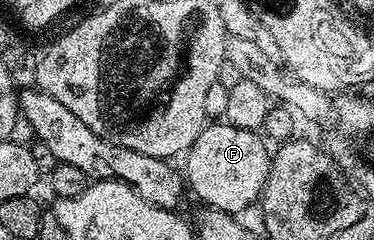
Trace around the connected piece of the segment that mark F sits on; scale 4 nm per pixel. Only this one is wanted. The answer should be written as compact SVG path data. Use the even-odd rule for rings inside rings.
M225 120L211 121L200 132L200 136L196 136L196 140L184 155L184 161L186 161L184 181L189 193L194 193L202 206L211 206L235 216L241 215L241 210L248 209L253 202L255 205L262 197L262 189L268 180L272 157L271 151L269 149L266 151L267 143L258 137L255 131L236 128Z

